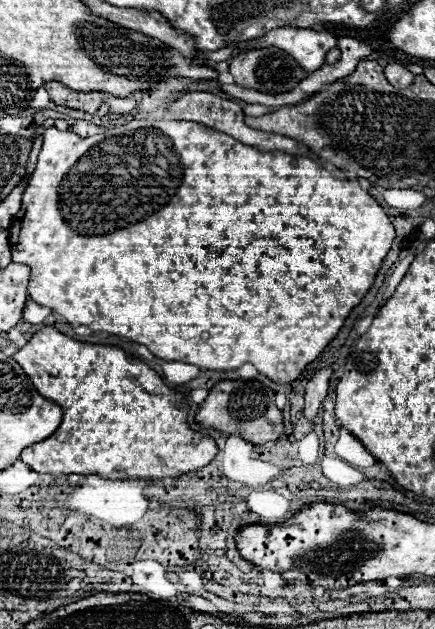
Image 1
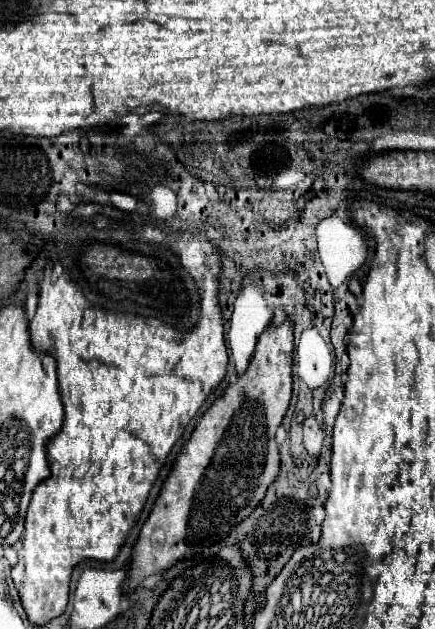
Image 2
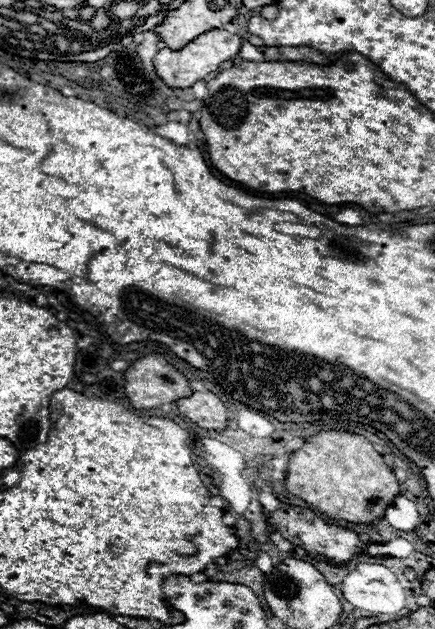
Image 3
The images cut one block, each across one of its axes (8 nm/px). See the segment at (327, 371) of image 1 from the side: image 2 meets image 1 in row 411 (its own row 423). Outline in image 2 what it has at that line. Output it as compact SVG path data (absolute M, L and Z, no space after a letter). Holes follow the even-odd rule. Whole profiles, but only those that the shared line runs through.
M314 416L306 418L304 420L304 446L306 446L308 454L312 454L312 456L320 454L322 438L324 438L324 432L322 432L322 426L316 422L316 418Z

